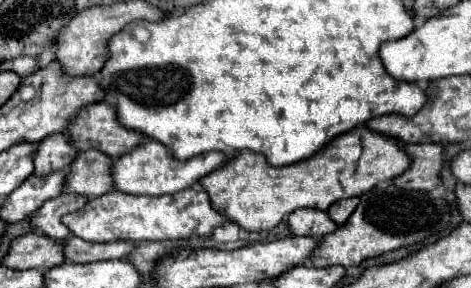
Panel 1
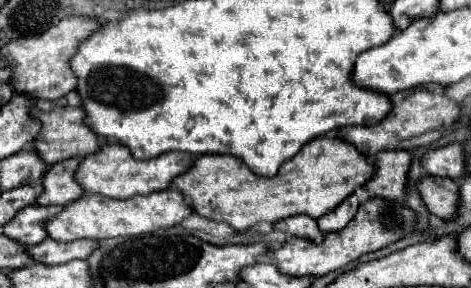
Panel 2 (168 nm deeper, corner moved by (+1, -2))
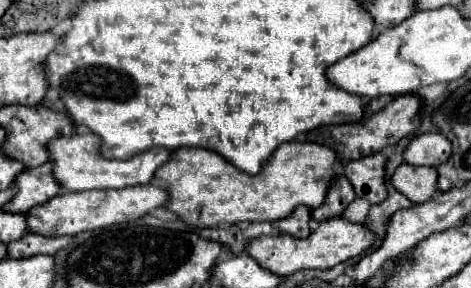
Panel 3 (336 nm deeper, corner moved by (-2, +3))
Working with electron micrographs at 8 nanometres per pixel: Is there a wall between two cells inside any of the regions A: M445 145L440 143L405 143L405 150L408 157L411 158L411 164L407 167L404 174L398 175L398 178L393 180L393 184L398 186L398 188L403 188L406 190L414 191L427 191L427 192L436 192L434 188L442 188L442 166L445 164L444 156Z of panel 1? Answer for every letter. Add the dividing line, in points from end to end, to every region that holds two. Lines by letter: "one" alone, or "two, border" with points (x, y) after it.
A: one

